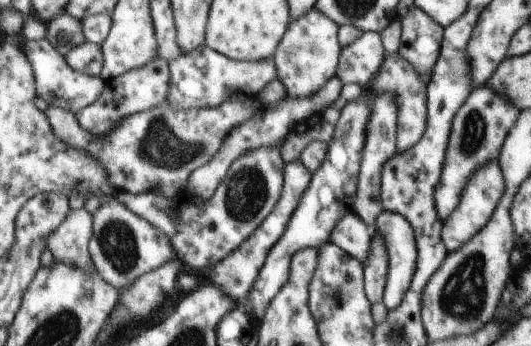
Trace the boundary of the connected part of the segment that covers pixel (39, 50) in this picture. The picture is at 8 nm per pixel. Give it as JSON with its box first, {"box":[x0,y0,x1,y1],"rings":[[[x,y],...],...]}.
{"box":[22,38,106,114],"rings":[[[47,38],[36,42],[26,39],[26,42],[22,42],[22,46],[33,63],[34,75],[37,76],[38,82],[38,98],[42,98],[45,107],[58,107],[77,114],[86,106],[92,105],[104,92],[106,86],[104,79],[74,70],[65,56],[48,42]]]}

